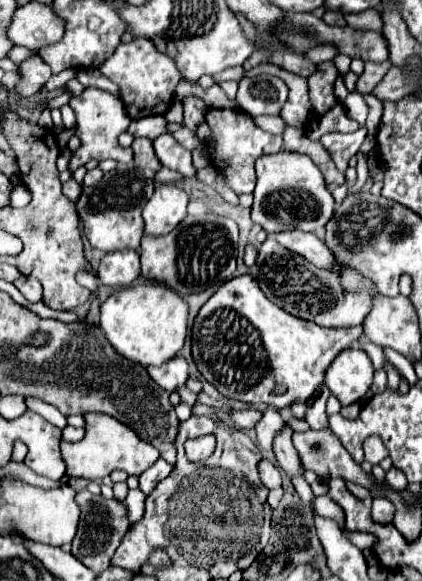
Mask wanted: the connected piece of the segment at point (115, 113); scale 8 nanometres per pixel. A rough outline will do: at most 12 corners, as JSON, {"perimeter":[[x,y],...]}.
{"perimeter":[[87,87],[71,99],[81,147],[75,173],[91,159],[133,161],[117,137],[131,119],[119,97]]}

